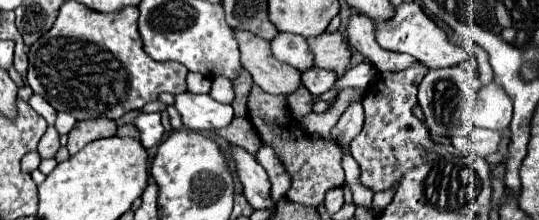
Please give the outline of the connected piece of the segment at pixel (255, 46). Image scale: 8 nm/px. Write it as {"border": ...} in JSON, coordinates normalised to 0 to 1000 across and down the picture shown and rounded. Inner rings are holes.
{"border":[[[434,141],[434,159],[445,205],[449,295],[486,414],[501,432],[538,432],[560,386],[560,332],[523,277],[512,277],[497,186],[468,159],[464,141]]]}

